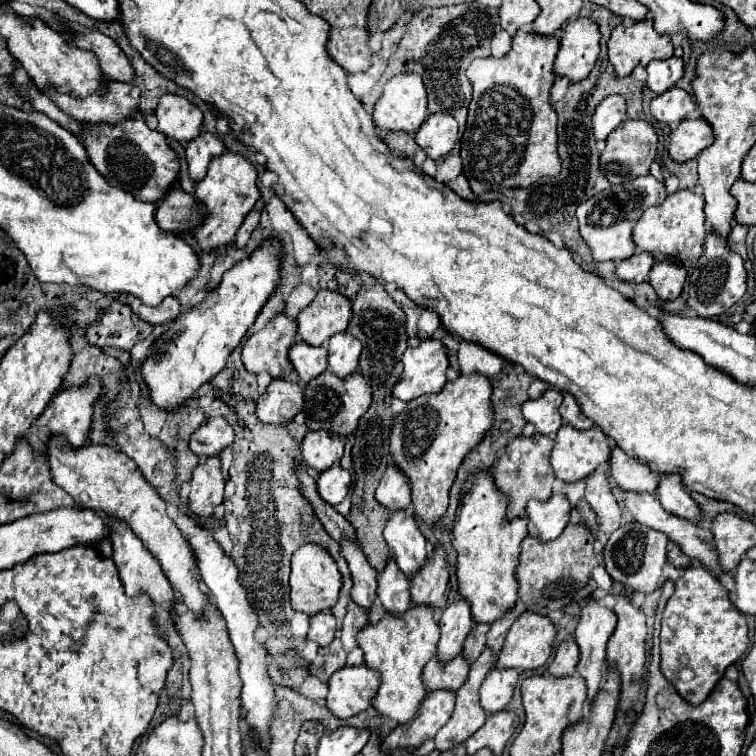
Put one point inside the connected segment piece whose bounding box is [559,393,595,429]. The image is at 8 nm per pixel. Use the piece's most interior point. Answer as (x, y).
(571, 412)

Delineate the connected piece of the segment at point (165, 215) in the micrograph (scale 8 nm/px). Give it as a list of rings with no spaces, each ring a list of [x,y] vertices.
[[[173,187],[157,205],[157,223],[165,231],[193,231],[203,223],[203,205],[195,195]]]

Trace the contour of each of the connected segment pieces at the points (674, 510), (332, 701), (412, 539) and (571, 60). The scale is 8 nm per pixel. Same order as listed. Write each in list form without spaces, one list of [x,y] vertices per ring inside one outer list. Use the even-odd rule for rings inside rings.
[[[665,475],[659,483],[659,491],[655,493],[659,497],[661,507],[671,513],[677,515],[681,519],[693,521],[695,525],[701,525],[703,513],[701,507],[691,499],[691,495],[685,491],[681,477],[679,475]]]
[[[367,665],[343,667],[329,679],[327,709],[339,719],[349,719],[361,711],[367,711],[379,685],[379,673],[371,671]]]
[[[393,511],[383,537],[393,553],[393,559],[407,577],[415,575],[425,565],[427,541],[419,531],[413,515],[407,515],[405,511]]]
[[[577,17],[575,21],[567,23],[559,41],[555,75],[567,77],[573,83],[585,79],[599,57],[599,39],[601,33],[591,19]]]

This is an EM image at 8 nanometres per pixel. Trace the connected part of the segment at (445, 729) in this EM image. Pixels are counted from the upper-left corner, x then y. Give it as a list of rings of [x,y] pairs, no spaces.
[[[485,649],[481,657],[471,665],[465,685],[457,691],[457,703],[451,719],[435,735],[435,749],[447,751],[463,743],[485,723],[487,715],[479,705],[479,687],[485,675],[491,671],[493,663],[495,653],[491,653],[491,649]]]

